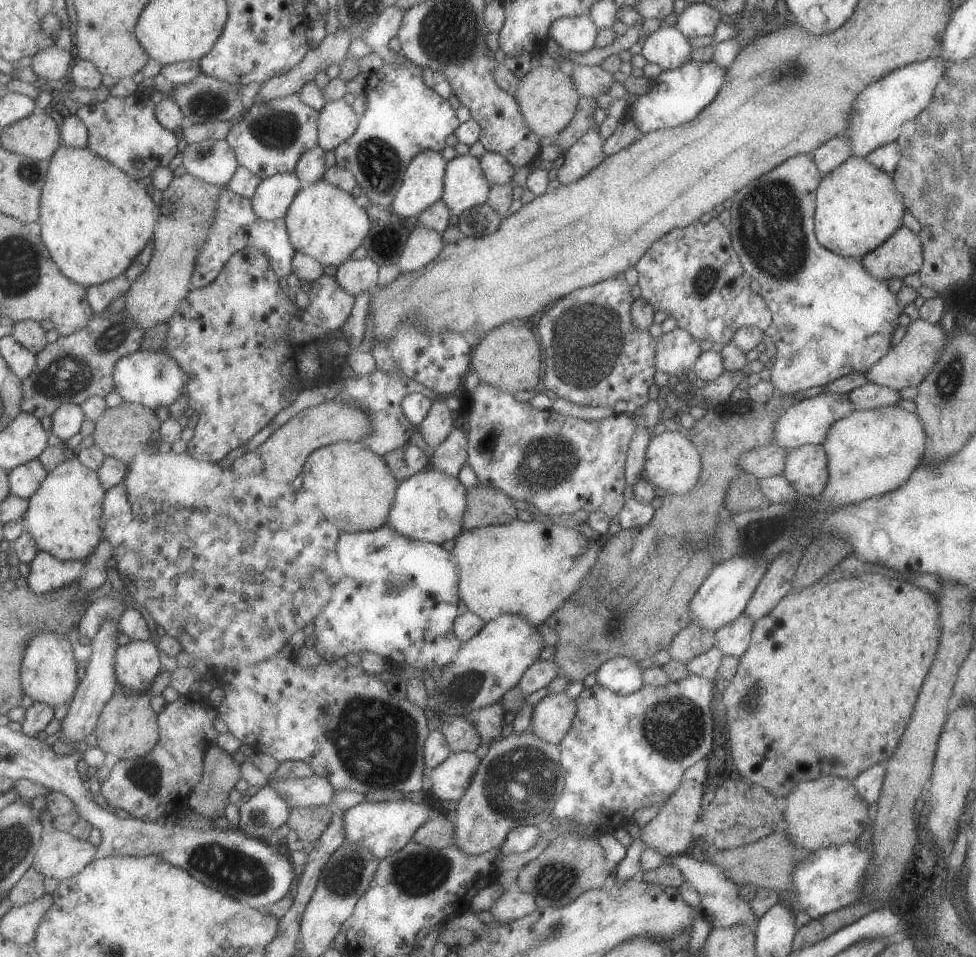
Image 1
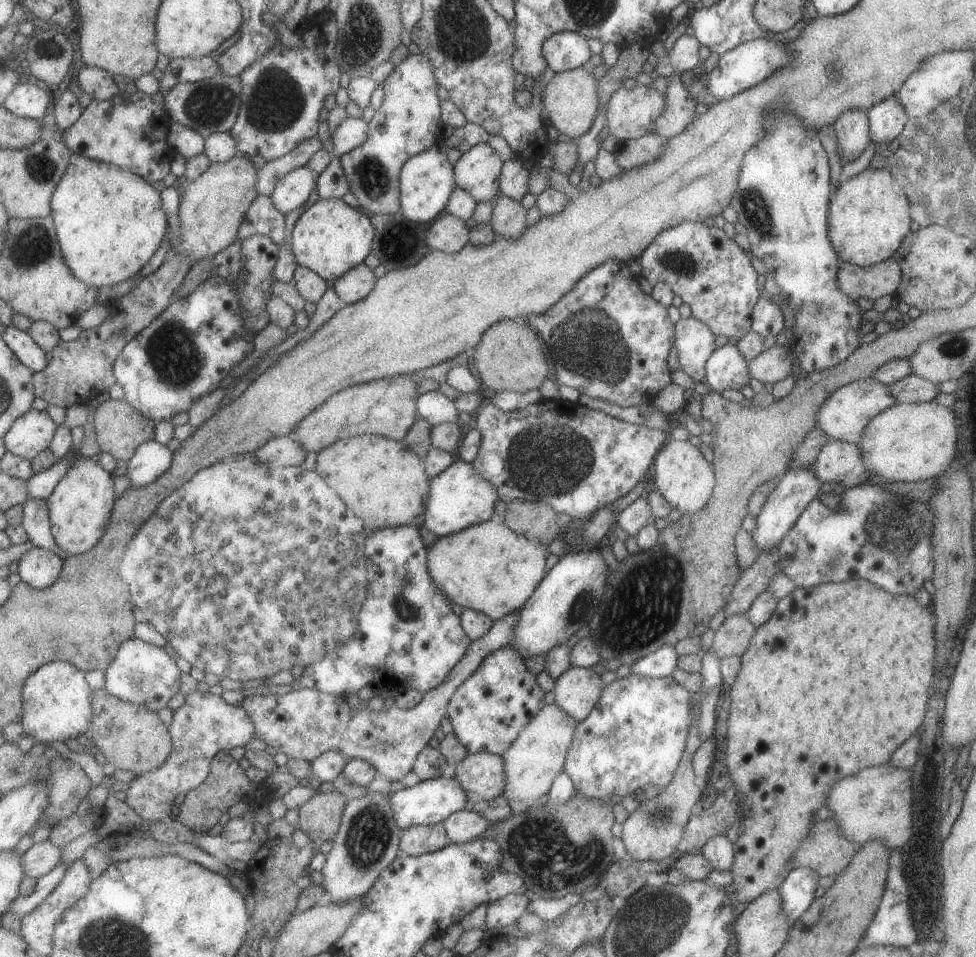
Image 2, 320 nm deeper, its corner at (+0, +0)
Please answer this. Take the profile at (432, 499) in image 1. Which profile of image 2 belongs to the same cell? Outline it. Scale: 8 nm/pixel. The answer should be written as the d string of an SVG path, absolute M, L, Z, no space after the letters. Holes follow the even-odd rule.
M455 459L444 472L431 477L431 494L427 498L427 512L423 526L437 538L463 531L481 522L494 519L493 506L499 500L491 482L475 472L473 464Z

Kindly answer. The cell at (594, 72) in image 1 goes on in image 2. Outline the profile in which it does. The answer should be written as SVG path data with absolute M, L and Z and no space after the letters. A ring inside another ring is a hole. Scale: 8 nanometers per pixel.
M648 86L620 87L611 94L604 121L616 144L653 133L653 120L663 113L665 95Z

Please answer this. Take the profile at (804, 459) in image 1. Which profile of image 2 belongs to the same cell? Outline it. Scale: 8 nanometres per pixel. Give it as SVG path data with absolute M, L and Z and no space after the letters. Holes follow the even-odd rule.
M837 440L823 444L811 470L819 482L835 483L846 489L861 485L871 476L857 445Z

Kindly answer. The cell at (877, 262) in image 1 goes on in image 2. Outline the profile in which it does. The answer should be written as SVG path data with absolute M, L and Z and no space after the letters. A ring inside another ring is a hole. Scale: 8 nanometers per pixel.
M892 257L867 267L843 261L837 270L837 288L853 300L863 297L875 301L885 295L895 295L900 280L901 270Z

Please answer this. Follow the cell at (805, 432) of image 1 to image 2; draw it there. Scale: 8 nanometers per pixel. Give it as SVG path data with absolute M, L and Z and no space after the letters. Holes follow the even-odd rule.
M871 377L859 379L841 386L830 396L827 396L825 402L821 402L817 416L815 416L815 427L819 428L831 441L837 440L857 445L867 422L879 414L881 410L886 410L896 404L895 398L889 394L885 384L879 384L877 380L873 380Z

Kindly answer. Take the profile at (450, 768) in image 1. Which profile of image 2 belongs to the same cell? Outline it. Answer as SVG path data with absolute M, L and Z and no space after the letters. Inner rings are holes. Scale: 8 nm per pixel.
M485 752L467 754L455 764L454 776L463 792L490 800L503 795L503 760L501 755Z

